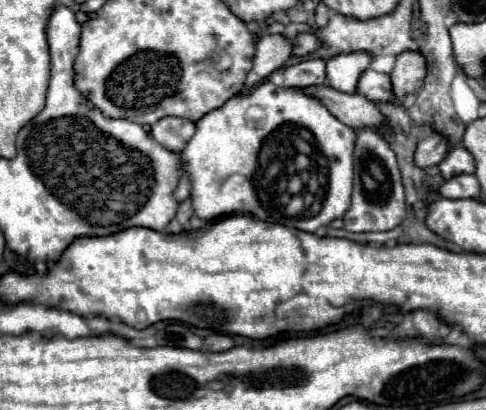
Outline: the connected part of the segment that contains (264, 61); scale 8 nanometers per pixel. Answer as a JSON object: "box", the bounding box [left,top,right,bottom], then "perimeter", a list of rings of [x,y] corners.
{"box":[245,36,291,86],"perimeter":[[[263,36],[257,42],[257,52],[253,58],[253,68],[247,74],[245,86],[263,82],[271,72],[283,66],[291,58],[291,40],[283,36]]]}

